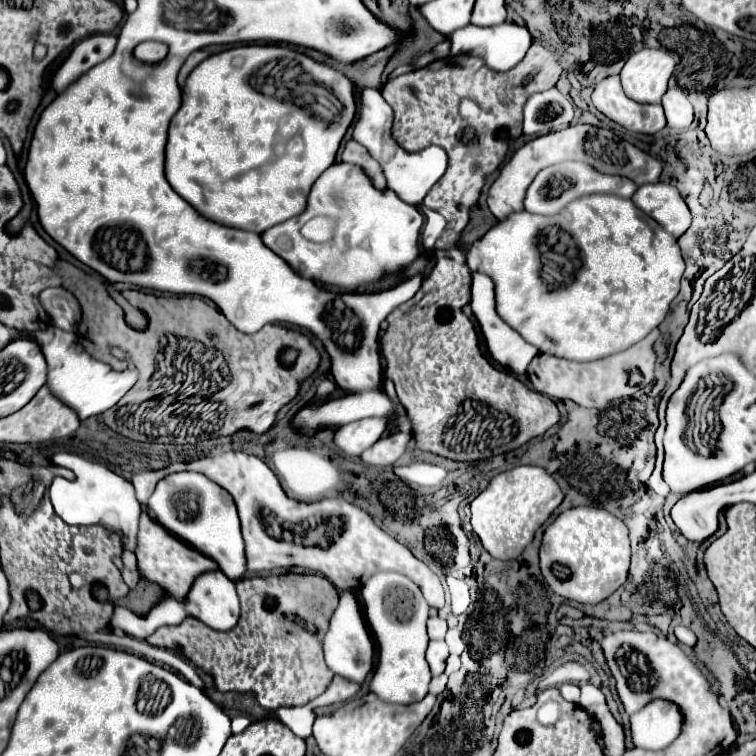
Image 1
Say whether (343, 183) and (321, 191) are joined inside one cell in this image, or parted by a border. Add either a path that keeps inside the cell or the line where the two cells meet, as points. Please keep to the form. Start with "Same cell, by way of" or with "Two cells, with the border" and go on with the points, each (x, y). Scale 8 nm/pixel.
Same cell, by way of (333, 191)

